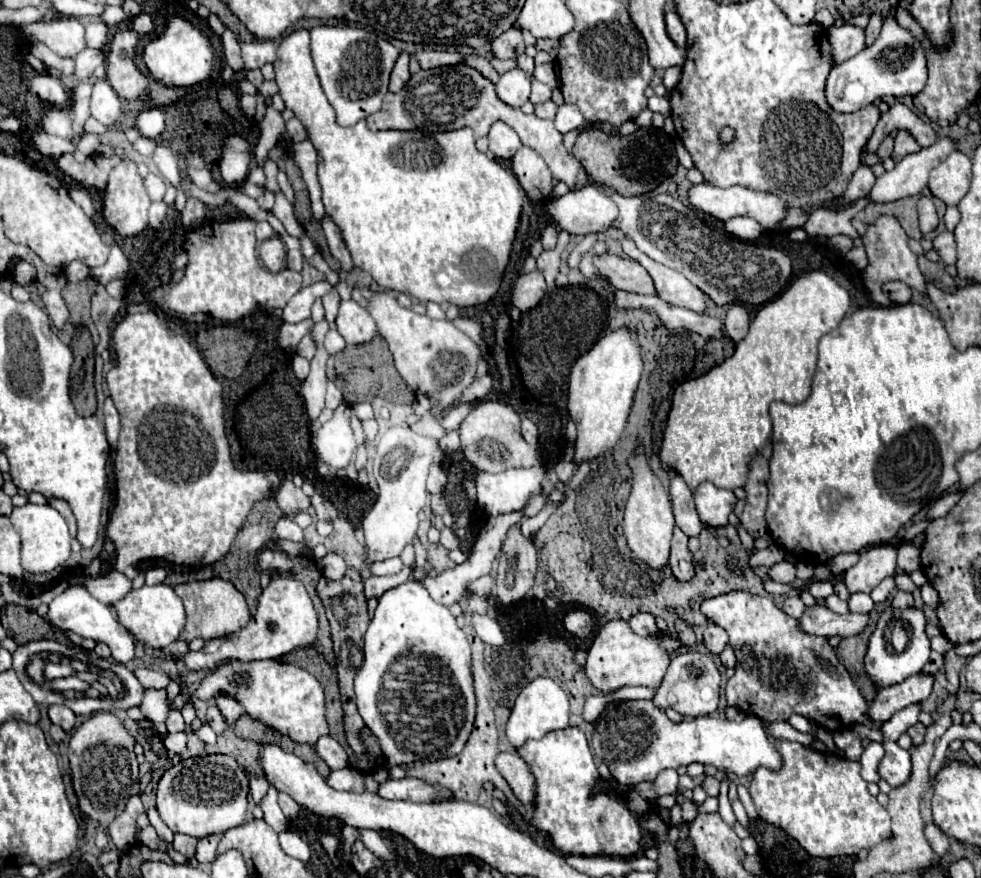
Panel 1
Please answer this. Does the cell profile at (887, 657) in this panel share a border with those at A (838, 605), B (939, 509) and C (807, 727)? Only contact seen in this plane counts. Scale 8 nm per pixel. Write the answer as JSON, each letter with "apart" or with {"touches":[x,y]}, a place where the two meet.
{"A":"apart","B":"apart","C":"apart"}

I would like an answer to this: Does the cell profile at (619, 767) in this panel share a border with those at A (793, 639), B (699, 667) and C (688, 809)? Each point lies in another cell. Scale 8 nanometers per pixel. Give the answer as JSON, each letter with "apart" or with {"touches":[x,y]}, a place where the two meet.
{"A":{"touches":[755,715]},"B":{"touches":[700,715]},"C":"apart"}

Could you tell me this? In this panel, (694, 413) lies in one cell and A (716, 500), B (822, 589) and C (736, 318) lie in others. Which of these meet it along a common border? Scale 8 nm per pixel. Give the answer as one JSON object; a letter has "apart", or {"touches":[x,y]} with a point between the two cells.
{"A":{"touches":[713,485]},"B":"apart","C":{"touches":[747,332]}}

